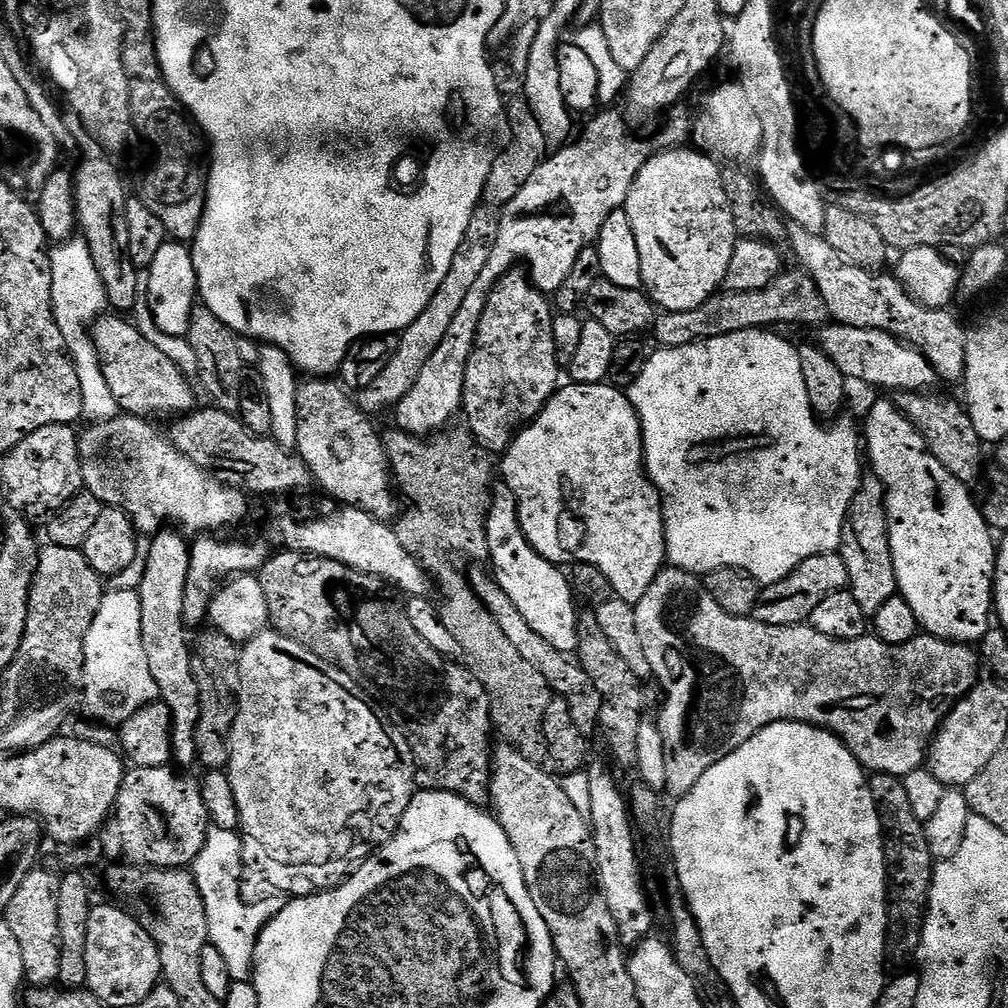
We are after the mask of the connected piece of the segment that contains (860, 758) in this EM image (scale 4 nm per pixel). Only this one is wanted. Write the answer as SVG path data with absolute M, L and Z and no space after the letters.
M671 566L665 567L656 575L654 582L650 582L650 590L642 594L640 603L635 605L635 610L639 637L644 644L649 645L651 677L653 681L658 682L666 696L662 704L664 713L658 716L658 723L662 730L662 742L666 750L667 791L673 792L673 797L676 798L686 795L694 786L698 786L698 778L702 778L702 774L706 774L710 766L722 762L726 754L738 750L742 742L754 738L754 734L758 734L766 726L783 720L792 720L795 724L813 724L815 728L825 728L827 732L834 733L852 751L857 762L869 773L885 772L902 778L914 770L925 767L932 741L935 740L936 733L940 731L940 725L952 713L952 708L962 697L968 695L970 689L982 676L982 661L977 649L967 644L957 644L955 640L943 640L927 634L918 634L905 644L887 644L875 634L869 634L857 640L835 640L826 638L826 634L818 634L818 630L814 630L807 623L794 626L770 626L758 622L752 616L726 614L726 610L722 610L722 606L718 606L718 602L714 602L711 594L704 589L703 579L697 573Z

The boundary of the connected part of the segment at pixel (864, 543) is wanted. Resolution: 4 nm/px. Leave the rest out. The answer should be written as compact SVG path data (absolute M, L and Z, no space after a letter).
M875 474L865 475L860 480L852 505L848 507L846 540L847 543L852 543L852 548L841 547L839 554L846 562L847 591L854 594L858 607L862 609L862 614L871 618L887 599L897 595L898 592L894 574L894 558L890 550L888 507L884 505L884 487Z

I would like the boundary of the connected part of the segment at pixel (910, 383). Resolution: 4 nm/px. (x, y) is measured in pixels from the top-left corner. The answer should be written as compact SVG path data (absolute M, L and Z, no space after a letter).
M829 322L819 329L818 343L823 352L834 358L834 366L842 370L849 381L861 380L876 388L892 388L896 392L918 392L933 387L938 377L932 363L917 348L905 344L897 336L873 328L855 328Z

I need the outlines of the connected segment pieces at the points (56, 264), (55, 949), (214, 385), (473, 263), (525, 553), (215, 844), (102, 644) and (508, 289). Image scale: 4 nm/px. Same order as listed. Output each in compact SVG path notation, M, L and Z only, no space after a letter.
M73 238L57 243L51 249L50 255L52 257L52 309L54 310L54 318L58 322L58 330L62 330L65 334L87 333L90 325L105 315L110 308L106 286L102 284L102 278L98 274L98 266L94 266L90 246L83 238Z
M37 867L18 886L18 894L10 898L6 919L18 946L22 950L24 978L31 987L46 988L59 981L58 958L60 957L60 935L58 934L58 894L60 876Z
M197 306L192 310L192 318L188 327L186 339L198 358L199 377L204 378L205 388L212 394L211 403L223 412L239 413L240 403L246 391L244 384L244 364L241 354L237 349L240 336L229 328L222 318L203 306Z
M481 203L479 208L470 214L470 226L466 226L466 234L462 238L462 246L458 246L458 254L454 254L454 262L450 262L450 271L446 273L446 278L442 278L442 286L438 286L438 294L430 298L430 306L418 314L418 318L403 332L399 333L400 349L393 354L386 370L370 382L370 386L359 389L358 403L363 412L377 414L395 409L396 404L406 394L410 394L410 386L418 382L418 374L426 367L426 362L430 362L430 354L438 350L442 338L446 338L446 330L450 330L454 322L454 314L462 310L462 302L466 294L470 294L470 289L474 282L478 282L482 270L489 260L490 254L494 251L494 242L498 242L498 226L500 225L500 212L488 203Z
M503 482L497 483L492 489L486 552L487 555L492 555L492 564L496 567L496 583L502 586L502 590L506 590L506 594L510 594L510 602L514 602L514 606L518 606L522 613L522 618L530 622L530 630L534 630L534 634L542 634L542 638L546 638L546 642L550 642L550 646L557 650L575 653L579 646L580 622L569 577L565 573L563 576L560 573L563 571L557 565L542 558L536 553L534 546L530 546L520 529L520 511L516 509L516 500L508 485Z
M213 827L209 829L203 850L192 865L192 873L203 904L206 906L209 943L221 951L234 982L249 981L254 974L257 939L262 929L285 909L289 897L274 888L269 880L261 880L253 869L246 869L243 837L237 832Z
M112 588L105 591L98 614L84 643L82 704L90 715L106 726L122 726L144 705L159 697L142 645L142 606L139 591Z
M524 270L508 272L493 286L492 293L488 295L488 301L482 310L482 318L478 322L478 334L472 347L470 362L466 366L462 416L463 419L468 419L468 431L490 453L507 452L508 447L516 439L517 432L528 427L536 415L547 406L549 398L558 391L562 365L556 356L554 346L553 315L554 308L549 297L532 283L527 271Z

